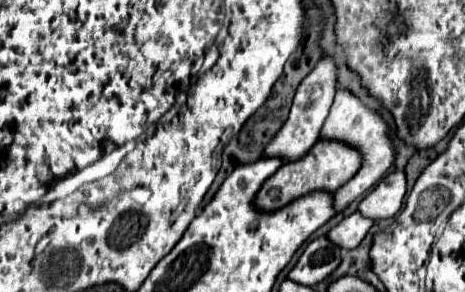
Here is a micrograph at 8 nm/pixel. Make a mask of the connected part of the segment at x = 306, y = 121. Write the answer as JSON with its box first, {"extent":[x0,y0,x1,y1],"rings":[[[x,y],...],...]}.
{"extent":[263,59,335,163],"rings":[[[321,59],[317,67],[301,81],[301,89],[297,89],[291,111],[283,127],[275,133],[271,143],[265,147],[263,157],[279,157],[285,163],[297,161],[307,155],[307,151],[319,141],[319,131],[327,119],[329,107],[335,97],[335,63],[331,59]]]}

